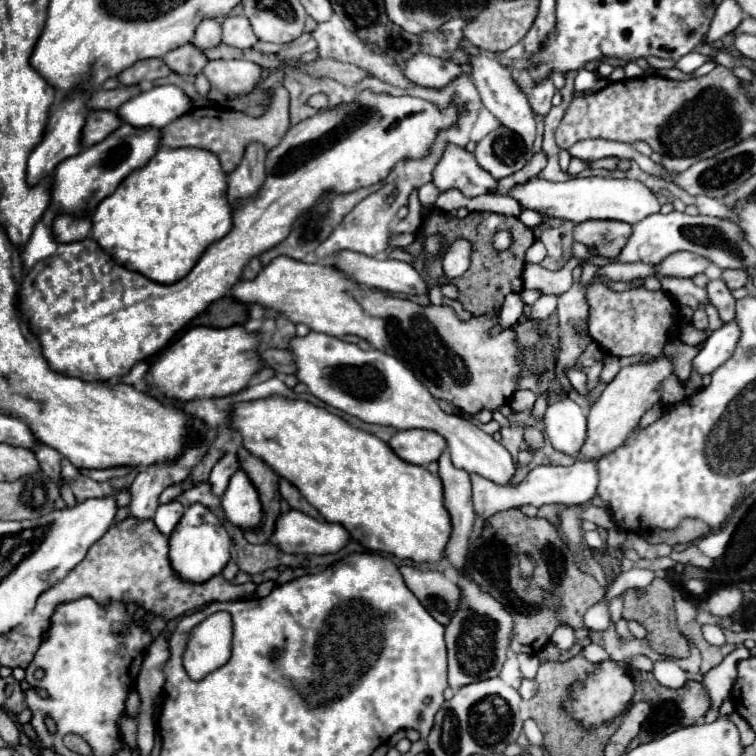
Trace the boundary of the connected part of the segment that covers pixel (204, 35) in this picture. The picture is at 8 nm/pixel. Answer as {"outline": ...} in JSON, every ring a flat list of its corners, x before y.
{"outline":[[202,20,192,42,202,50,210,50,220,44,220,34,222,34,222,28,218,20]]}

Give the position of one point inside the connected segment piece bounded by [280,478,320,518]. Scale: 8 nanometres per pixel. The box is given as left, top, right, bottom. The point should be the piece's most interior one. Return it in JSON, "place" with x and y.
{"place":[297,502]}

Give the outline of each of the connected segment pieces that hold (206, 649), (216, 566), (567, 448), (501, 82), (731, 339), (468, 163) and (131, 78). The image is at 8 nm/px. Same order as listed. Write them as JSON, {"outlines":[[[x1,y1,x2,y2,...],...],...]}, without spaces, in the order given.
{"outlines":[[[216,612,198,624,184,652,184,668,192,680,202,680,208,672,228,662,232,648,232,618,228,612]],[[192,504,186,508,184,516,170,534,170,566,176,576,190,584,202,584,212,576,220,574,230,560,231,537,224,530,222,522,202,504]],[[568,396,546,406,542,424,544,438,564,454,574,456,580,450,580,444,584,444,586,414]],[[476,54,476,56,468,56,468,64,472,66,470,70,470,80,474,82,474,86,478,88,478,94,482,98,482,104,500,120,502,126,518,132,524,142,526,148,532,148,534,136,536,136,536,124,534,124,534,114,532,108,528,104,526,92,522,90,522,86,516,82,516,78,512,76,510,68,502,66,494,56,488,54]],[[736,320,726,322,722,328,714,330,706,340,704,348,692,362,692,368,700,374,712,374,724,360,728,360,740,340,740,326]],[[454,144,446,148,444,158,434,168,432,182,438,186,440,192,458,188,466,198,490,194,496,188,496,180,476,164,476,158]],[[148,58,148,60,140,60,136,62,134,66,126,68,118,80,126,86,132,86,132,84,140,84,140,82,152,82,152,80,158,80,158,78,164,78,170,74,170,68,164,64,162,58]]]}

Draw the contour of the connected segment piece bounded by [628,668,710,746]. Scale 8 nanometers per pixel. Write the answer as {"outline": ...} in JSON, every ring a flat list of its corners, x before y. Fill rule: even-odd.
{"outline":[[628,670,630,672,630,678,634,680,634,686,636,686,636,692,634,692,634,698,640,698,640,700,648,700,652,704,652,714,650,718,644,722,642,726,642,732,638,734,638,738,634,738,630,742,630,746,638,746,638,744,644,744,644,742,650,742,650,740,656,740,660,736,666,736,674,730,680,730,684,726,692,726,698,722,698,718,702,718,708,708,710,708,710,698,708,698,708,692,706,688,700,684,700,682,686,682,682,688,678,690,670,690,666,686,660,686,656,682,656,678,652,676,652,672,642,672,642,670]]}

